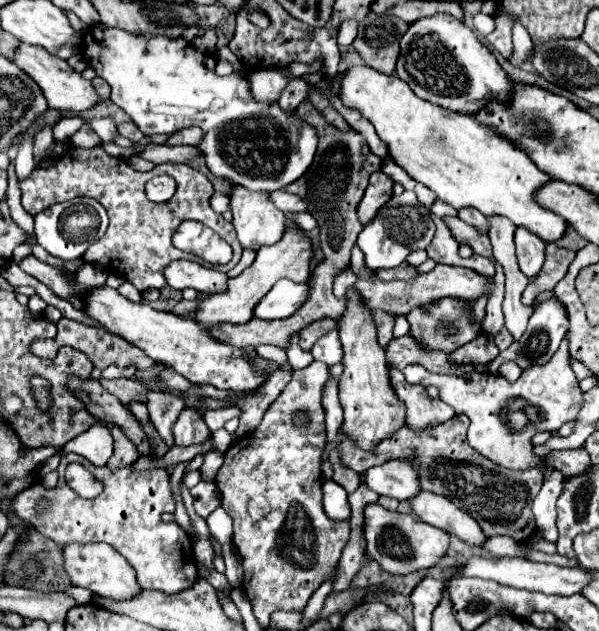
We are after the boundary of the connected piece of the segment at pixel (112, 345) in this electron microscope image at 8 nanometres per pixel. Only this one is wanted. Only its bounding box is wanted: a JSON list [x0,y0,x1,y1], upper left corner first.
[54,317,156,371]

